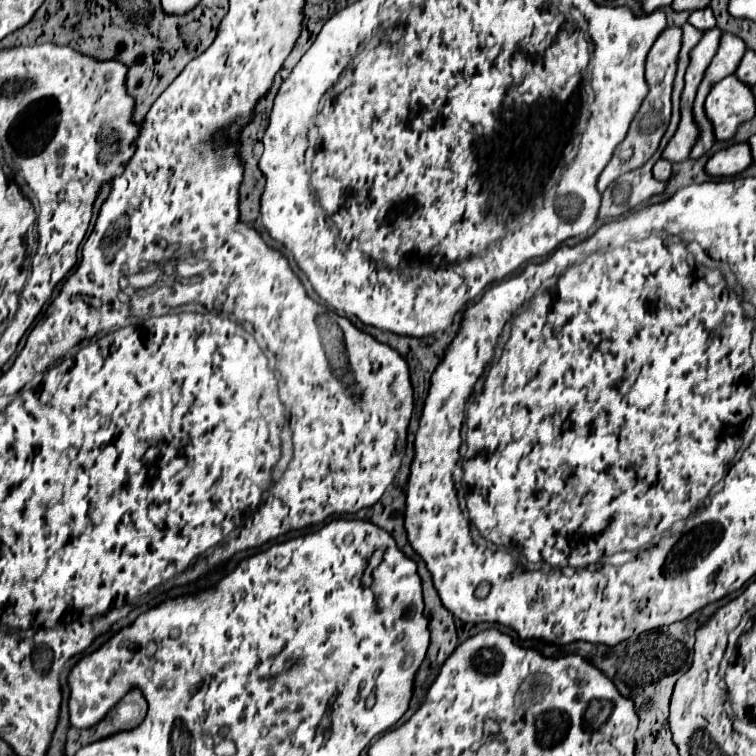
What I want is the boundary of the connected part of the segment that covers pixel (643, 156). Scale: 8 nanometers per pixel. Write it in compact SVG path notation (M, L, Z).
M666 28L660 32L660 36L654 40L648 56L646 56L646 82L648 82L648 94L642 100L642 106L638 110L638 114L634 116L634 120L630 122L628 128L628 136L616 146L612 160L608 162L608 166L604 168L604 172L598 176L596 188L600 192L604 192L604 188L616 180L616 176L630 172L632 168L640 168L640 164L644 164L658 148L660 138L664 136L668 122L670 122L670 94L672 94L672 80L676 74L676 58L680 52L680 28Z

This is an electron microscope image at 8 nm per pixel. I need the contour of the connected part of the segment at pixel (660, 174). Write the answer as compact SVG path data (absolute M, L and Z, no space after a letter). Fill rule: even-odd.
M660 158L660 160L654 164L654 168L652 168L652 174L654 174L654 178L656 178L656 180L662 180L662 182L666 182L666 180L672 176L672 164L670 164L668 160Z

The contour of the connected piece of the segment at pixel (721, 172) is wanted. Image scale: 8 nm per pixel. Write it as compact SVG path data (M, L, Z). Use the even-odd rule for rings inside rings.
M732 144L712 154L704 166L710 176L734 176L752 164L748 144Z

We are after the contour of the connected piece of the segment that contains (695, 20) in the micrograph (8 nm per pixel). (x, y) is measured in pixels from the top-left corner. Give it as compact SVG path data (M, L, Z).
M702 8L702 10L692 12L690 18L688 18L688 22L690 22L696 30L702 30L702 32L704 32L704 30L710 30L710 28L716 26L716 20L714 20L712 12L708 12L708 8Z

